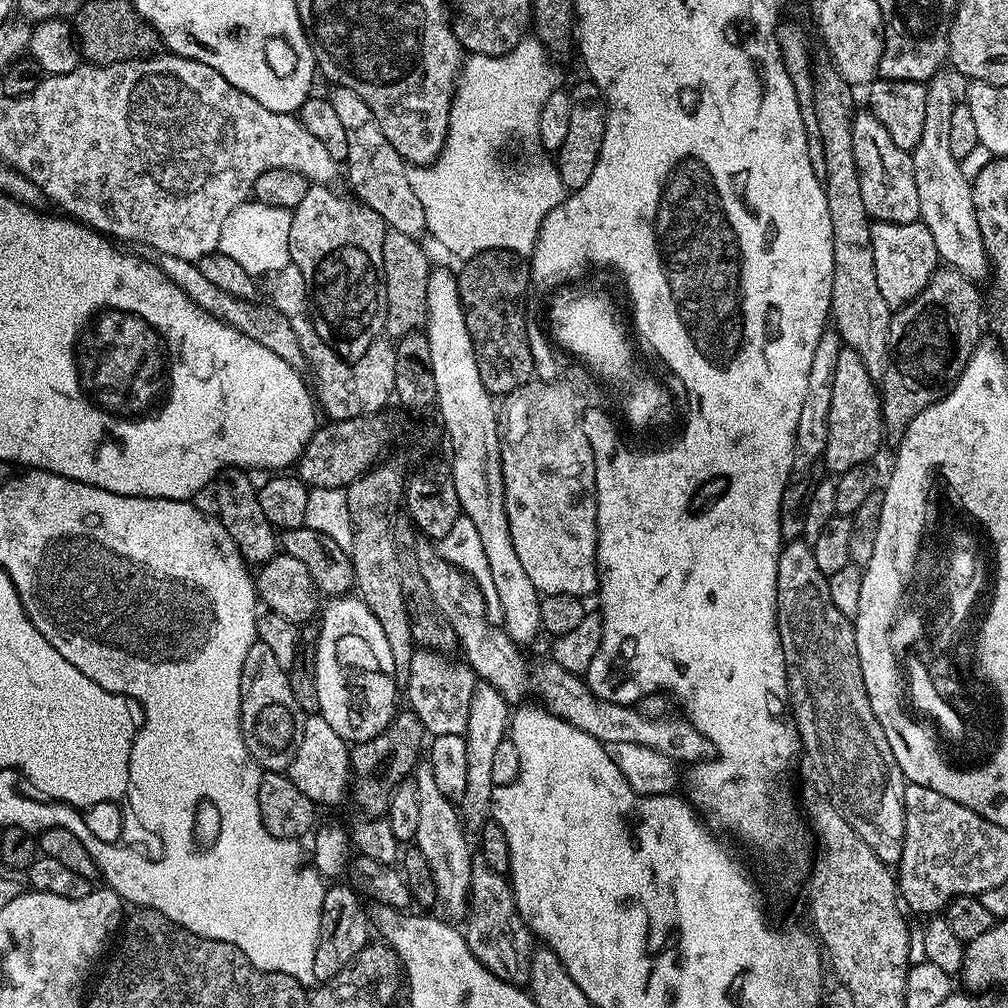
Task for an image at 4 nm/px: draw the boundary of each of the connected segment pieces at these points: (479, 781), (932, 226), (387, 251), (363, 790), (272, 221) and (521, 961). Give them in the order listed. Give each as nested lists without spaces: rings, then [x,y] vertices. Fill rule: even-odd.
[[[477,682],[470,699],[469,716],[463,733],[466,742],[466,758],[468,759],[468,779],[466,794],[458,802],[458,811],[463,823],[469,829],[479,829],[489,819],[492,811],[493,789],[492,767],[494,754],[498,745],[506,739],[510,732],[510,702],[494,686]]]
[[[937,74],[927,81],[926,119],[922,139],[912,151],[914,182],[918,182],[918,206],[920,219],[937,247],[939,259],[945,265],[958,270],[967,280],[980,282],[990,272],[986,246],[982,242],[982,230],[978,230],[978,218],[974,214],[974,198],[971,183],[960,169],[960,162],[950,154],[950,118],[958,96],[944,74]]]
[[[385,231],[382,242],[382,266],[386,282],[386,322],[384,332],[399,338],[411,332],[421,331],[428,323],[428,273],[430,263],[421,241],[401,232]]]
[[[400,710],[378,735],[369,740],[359,741],[351,749],[350,800],[364,811],[361,813],[365,817],[380,818],[387,813],[389,796],[403,780],[409,779],[415,773],[425,744],[426,731],[422,722],[413,711]]]
[[[249,198],[230,210],[230,218],[222,222],[220,246],[218,251],[226,254],[226,258],[234,258],[242,270],[246,270],[254,278],[261,278],[269,272],[275,274],[282,271],[290,262],[290,222],[292,213],[280,206],[266,206],[255,198]]]
[[[483,866],[472,869],[472,881],[468,891],[468,911],[462,931],[468,948],[498,978],[507,984],[527,985],[530,978],[530,962],[534,951],[534,937],[528,925],[516,909],[516,899],[507,875]],[[468,920],[468,921],[467,921]]]

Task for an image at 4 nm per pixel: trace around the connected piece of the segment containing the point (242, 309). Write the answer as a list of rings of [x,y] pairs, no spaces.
[[[144,248],[142,256],[147,261],[154,261],[156,267],[166,274],[166,278],[177,284],[203,312],[211,312],[231,328],[236,328],[242,334],[254,338],[254,342],[262,342],[262,346],[274,350],[274,354],[278,354],[278,358],[286,361],[291,368],[299,369],[304,364],[304,355],[298,346],[294,326],[290,326],[290,322],[278,309],[271,306],[263,308],[260,302],[239,300],[236,296],[226,294],[226,290],[218,290],[214,282],[210,282],[202,275],[199,263],[186,258],[174,258],[174,254],[156,253],[153,248]]]

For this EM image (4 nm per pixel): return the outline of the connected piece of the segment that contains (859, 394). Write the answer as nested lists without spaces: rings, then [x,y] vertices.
[[[841,347],[838,354],[838,366],[834,366],[834,387],[830,393],[830,418],[828,419],[828,433],[826,434],[826,446],[822,464],[829,468],[829,473],[839,474],[850,470],[859,464],[867,464],[873,458],[872,455],[880,448],[880,443],[885,443],[884,419],[880,413],[881,393],[878,391],[877,381],[866,370],[862,358],[852,348]]]

